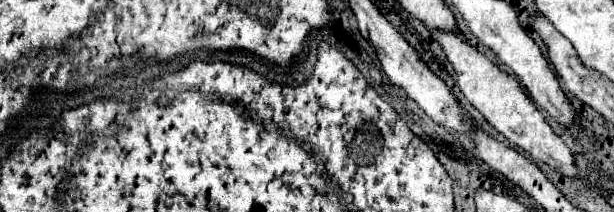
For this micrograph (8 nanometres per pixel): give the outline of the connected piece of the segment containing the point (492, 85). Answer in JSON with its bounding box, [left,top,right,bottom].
[430,29,576,177]

